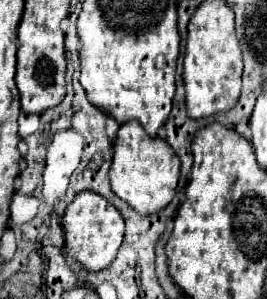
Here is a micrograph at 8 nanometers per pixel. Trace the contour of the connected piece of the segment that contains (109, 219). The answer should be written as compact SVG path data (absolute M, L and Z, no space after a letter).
M80 192L74 202L66 208L64 218L62 218L62 228L64 228L64 252L68 258L78 262L84 270L88 272L100 272L108 268L122 244L124 238L124 218L122 214L100 194L96 192Z

